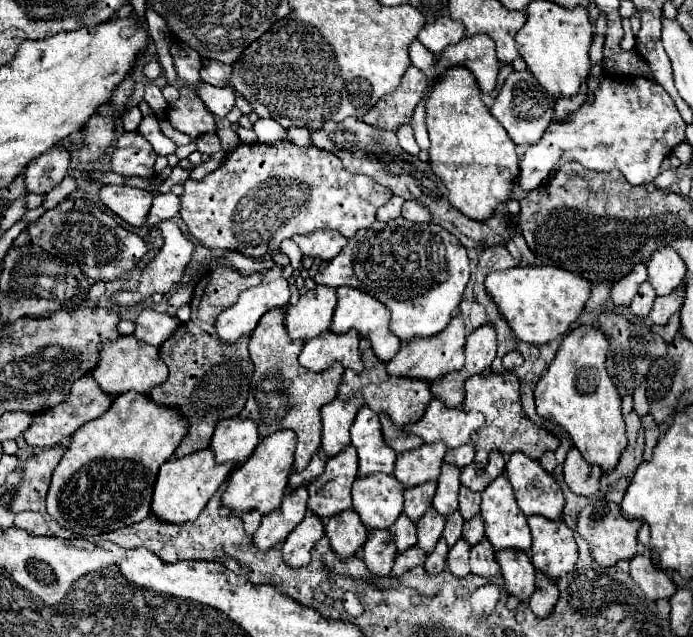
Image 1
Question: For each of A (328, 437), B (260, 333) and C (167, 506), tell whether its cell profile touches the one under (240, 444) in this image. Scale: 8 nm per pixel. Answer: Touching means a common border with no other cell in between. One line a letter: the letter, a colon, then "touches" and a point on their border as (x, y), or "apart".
A: apart
B: touches (255, 423)
C: touches (219, 462)

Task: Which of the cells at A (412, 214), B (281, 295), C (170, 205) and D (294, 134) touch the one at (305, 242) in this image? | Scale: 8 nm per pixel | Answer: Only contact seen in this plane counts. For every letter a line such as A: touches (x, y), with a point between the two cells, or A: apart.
A: apart
B: apart
C: apart
D: apart

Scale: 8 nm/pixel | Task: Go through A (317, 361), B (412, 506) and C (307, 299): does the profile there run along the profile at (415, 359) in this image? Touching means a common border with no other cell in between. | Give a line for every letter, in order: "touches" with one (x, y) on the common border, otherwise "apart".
A: apart
B: apart
C: apart

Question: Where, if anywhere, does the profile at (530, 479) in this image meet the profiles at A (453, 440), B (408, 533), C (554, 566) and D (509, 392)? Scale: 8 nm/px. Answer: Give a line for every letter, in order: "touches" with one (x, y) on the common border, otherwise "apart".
A: apart
B: apart
C: touches (544, 517)
D: touches (523, 453)

